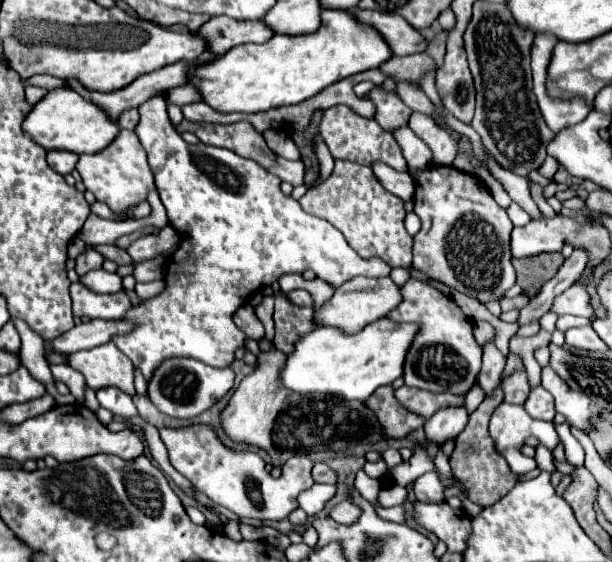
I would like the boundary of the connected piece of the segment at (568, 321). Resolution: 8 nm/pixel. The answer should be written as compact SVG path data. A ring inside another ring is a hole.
M574 315L558 317L558 331L562 331L562 333L566 333L570 327L582 327L582 325L590 325L590 319L582 319L582 317L574 317Z

